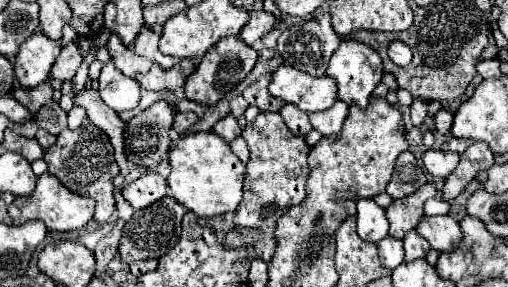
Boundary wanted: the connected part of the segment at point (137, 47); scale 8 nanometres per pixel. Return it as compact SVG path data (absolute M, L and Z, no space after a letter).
M144 25L142 31L140 31L140 35L134 41L134 51L138 55L144 55L144 57L156 61L162 69L170 69L176 61L174 61L174 57L166 57L158 49L158 41L160 41L160 35L154 29L146 29L146 25Z

